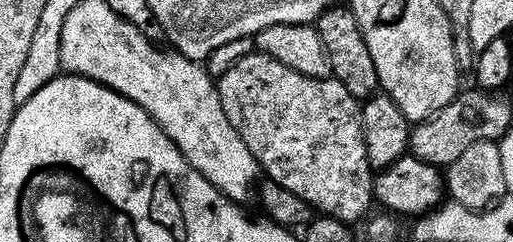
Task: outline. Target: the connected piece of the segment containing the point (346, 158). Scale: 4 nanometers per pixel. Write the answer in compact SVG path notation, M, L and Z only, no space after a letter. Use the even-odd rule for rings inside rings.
M251 52L218 78L218 89L222 112L234 124L234 132L246 140L246 148L250 148L261 171L287 192L301 197L313 211L349 224L356 224L368 205L373 205L374 170L367 162L363 142L361 103L336 78L302 76L302 72L294 72L270 56Z

